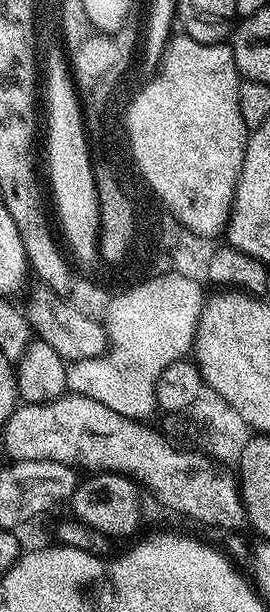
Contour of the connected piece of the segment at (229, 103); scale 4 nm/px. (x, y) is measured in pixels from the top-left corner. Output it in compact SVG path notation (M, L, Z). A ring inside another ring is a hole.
M175 35L170 38L158 70L149 80L151 82L131 97L131 105L127 109L131 153L147 187L199 233L215 233L215 229L223 225L227 208L235 202L235 188L249 136L241 119L241 107L237 107L240 80L230 44L206 45L186 35Z

